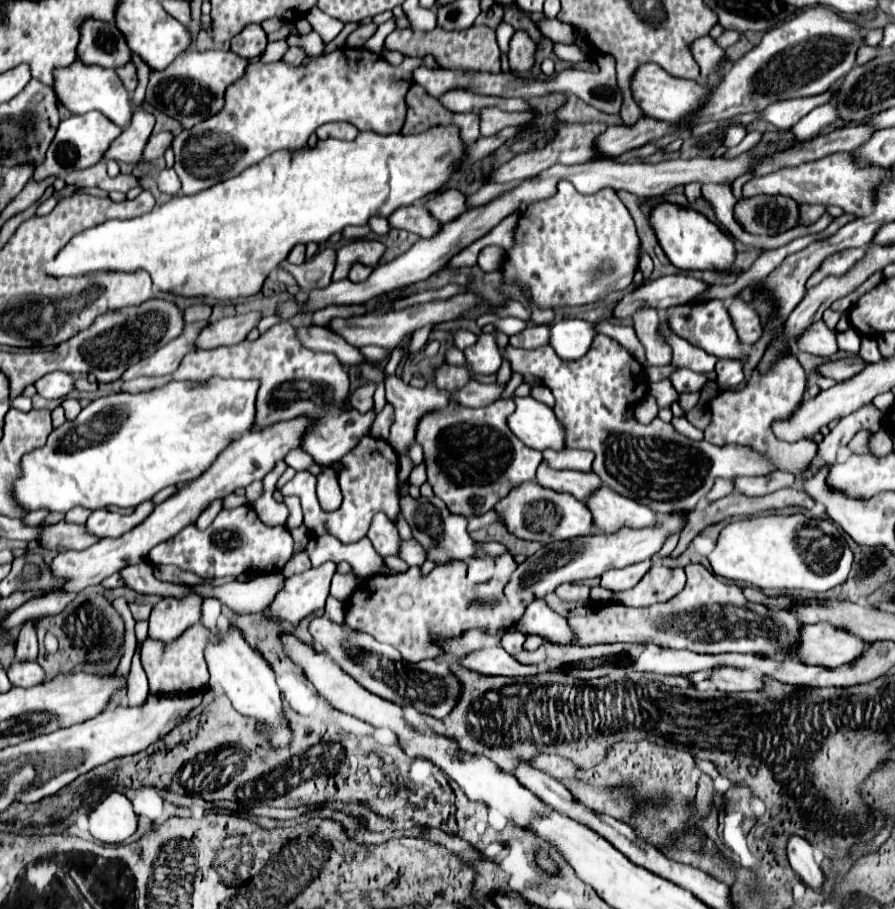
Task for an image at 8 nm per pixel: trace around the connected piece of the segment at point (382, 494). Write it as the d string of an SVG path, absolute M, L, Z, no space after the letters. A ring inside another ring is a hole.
M363 437L359 447L349 451L341 461L345 465L345 469L339 473L339 479L343 479L343 505L341 505L341 509L337 509L333 513L321 511L317 495L315 495L315 477L309 471L297 473L281 489L281 495L295 495L301 499L303 523L307 525L307 529L313 535L331 533L345 543L353 543L353 541L365 537L373 515L379 511L383 511L393 523L397 523L397 515L399 515L399 507L397 507L399 495L395 493L395 489L397 489L397 461L399 461L399 457L395 455L395 451L391 451L389 443L385 443L381 439L373 439L373 437Z

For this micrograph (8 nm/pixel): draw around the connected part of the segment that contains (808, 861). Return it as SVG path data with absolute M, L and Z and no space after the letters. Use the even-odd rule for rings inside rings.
M789 835L787 839L787 859L793 871L799 875L799 879L805 885L811 885L813 889L819 889L823 883L823 871L819 869L813 847L807 839L799 835Z

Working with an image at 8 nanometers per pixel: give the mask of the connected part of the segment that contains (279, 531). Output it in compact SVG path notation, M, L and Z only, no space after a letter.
M241 505L231 511L219 511L205 531L187 525L175 537L155 545L149 551L153 565L177 565L203 579L241 575L241 573L279 573L293 555L293 539L285 527L265 525L251 505Z

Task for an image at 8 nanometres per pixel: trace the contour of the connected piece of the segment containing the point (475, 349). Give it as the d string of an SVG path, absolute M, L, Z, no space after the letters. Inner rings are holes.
M481 333L479 341L475 345L471 345L469 349L465 349L465 357L473 365L473 371L481 373L481 375L493 375L501 367L499 347L497 347L493 335Z

